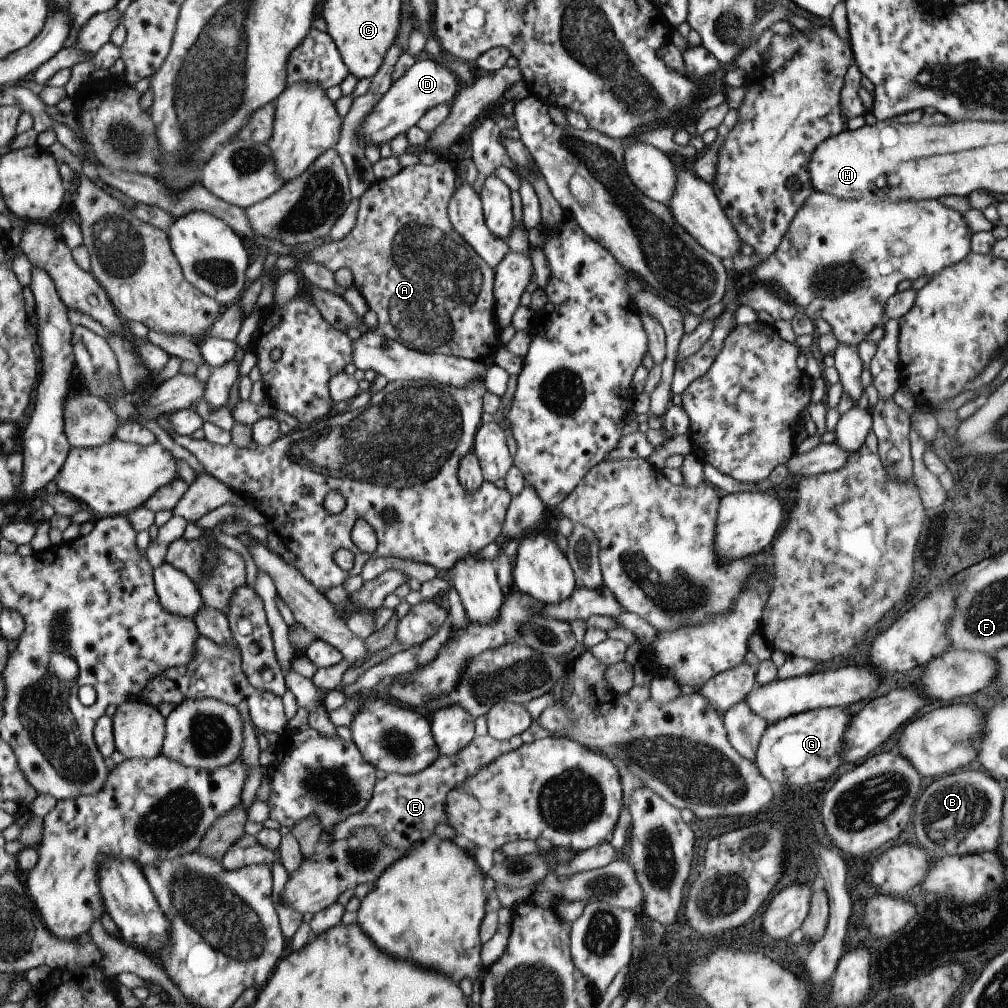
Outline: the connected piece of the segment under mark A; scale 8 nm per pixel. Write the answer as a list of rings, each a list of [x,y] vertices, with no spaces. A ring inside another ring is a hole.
[[[435,160],[430,166],[421,163],[406,166],[385,180],[374,180],[373,184],[370,184],[369,188],[358,198],[358,211],[353,228],[341,240],[330,240],[328,243],[319,242],[319,246],[315,247],[315,250],[312,250],[307,256],[313,262],[322,264],[331,272],[343,267],[349,268],[353,287],[363,297],[367,308],[375,312],[378,322],[377,328],[388,339],[396,340],[404,344],[407,348],[424,353],[441,353],[443,355],[452,355],[472,361],[479,361],[483,360],[486,356],[495,355],[501,343],[499,339],[500,330],[494,319],[494,296],[492,293],[494,269],[487,266],[485,261],[479,258],[475,251],[471,250],[448,221],[446,206],[457,185],[458,178],[456,170],[452,169],[445,161],[438,160]]]

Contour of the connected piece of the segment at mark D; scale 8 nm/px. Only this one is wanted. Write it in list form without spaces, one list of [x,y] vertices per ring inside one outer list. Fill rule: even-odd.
[[[419,60],[405,72],[397,75],[387,92],[375,103],[372,111],[361,121],[362,140],[369,145],[379,147],[393,140],[399,134],[405,134],[419,120],[419,117],[432,106],[449,104],[461,83],[454,73],[442,67],[439,61]]]

